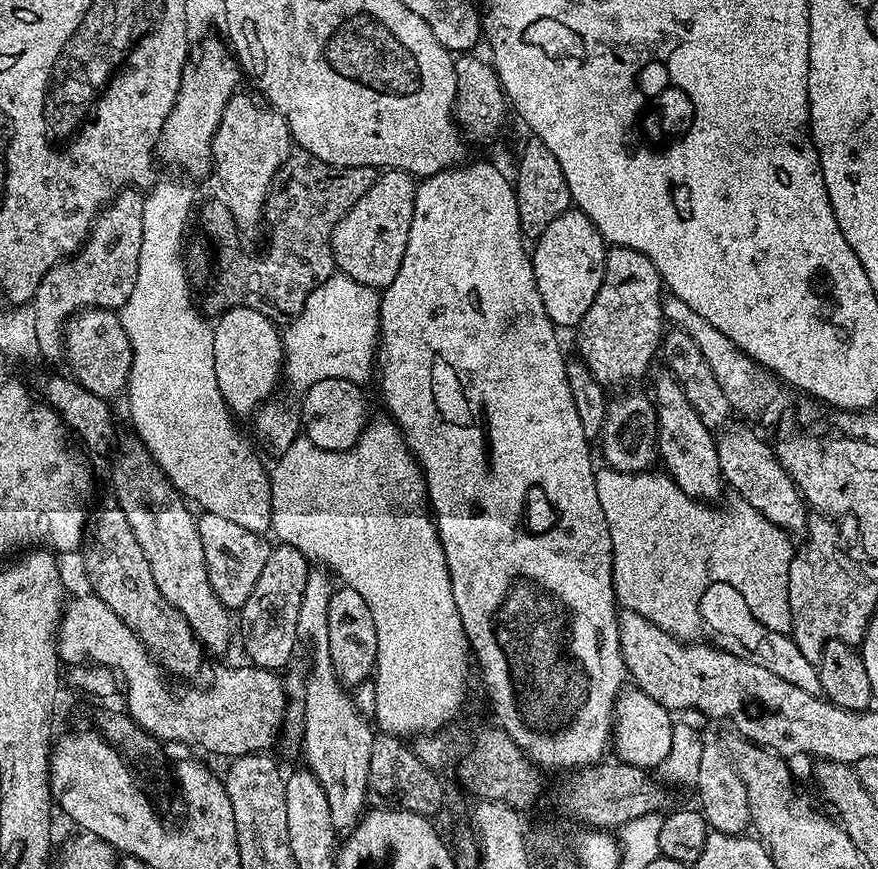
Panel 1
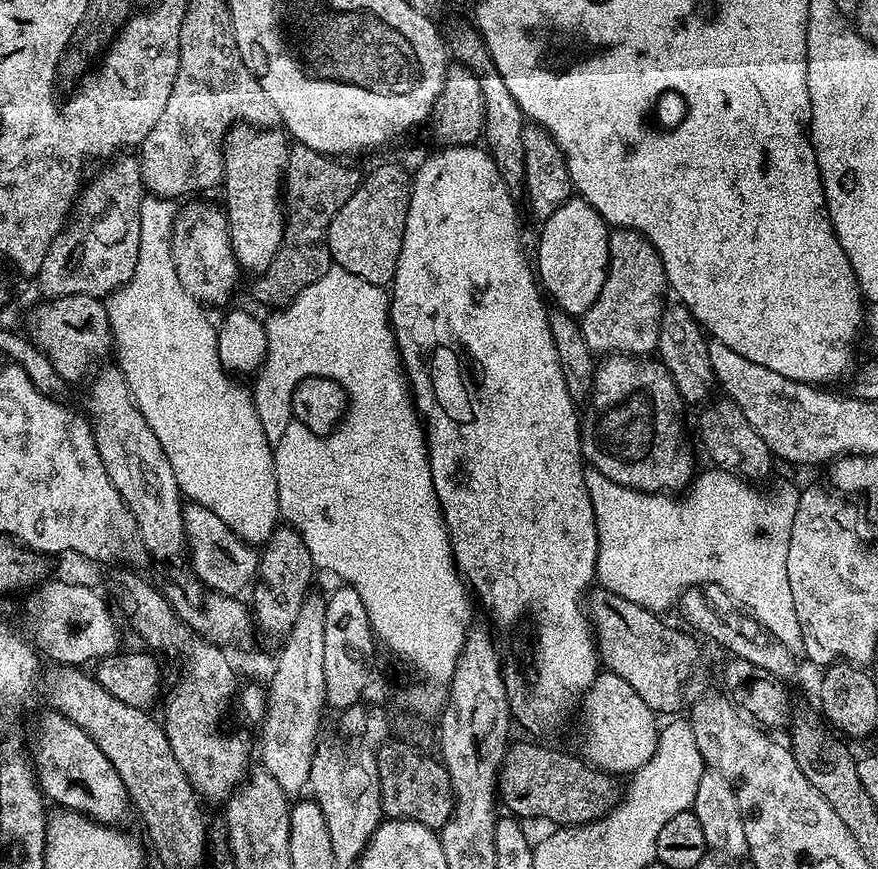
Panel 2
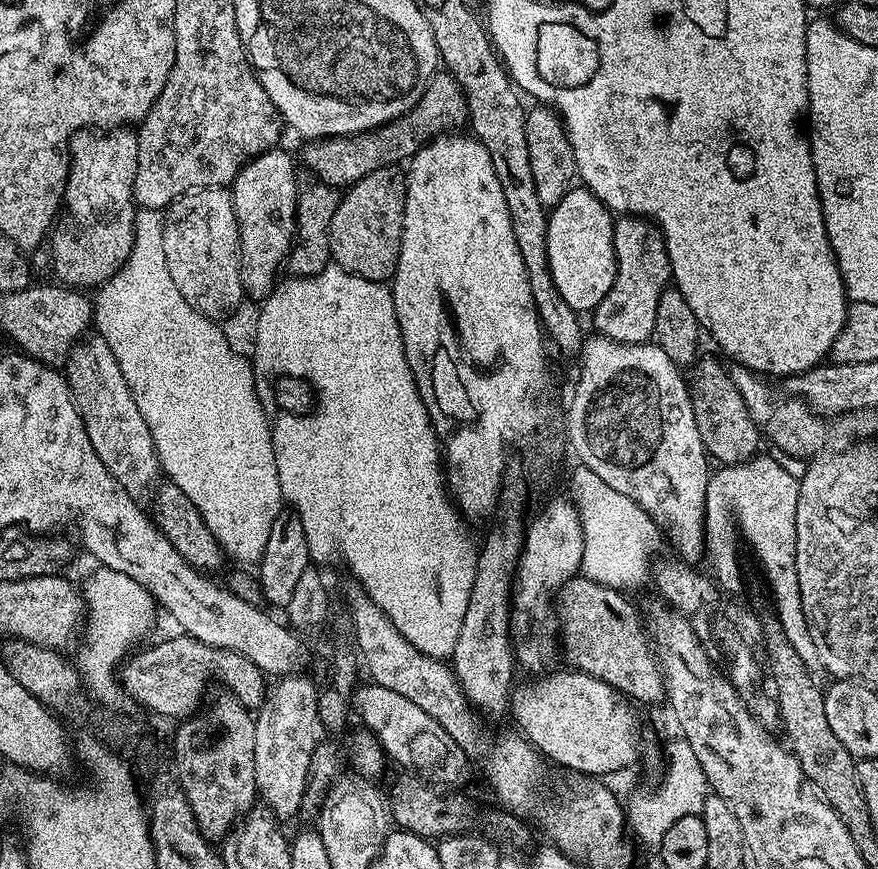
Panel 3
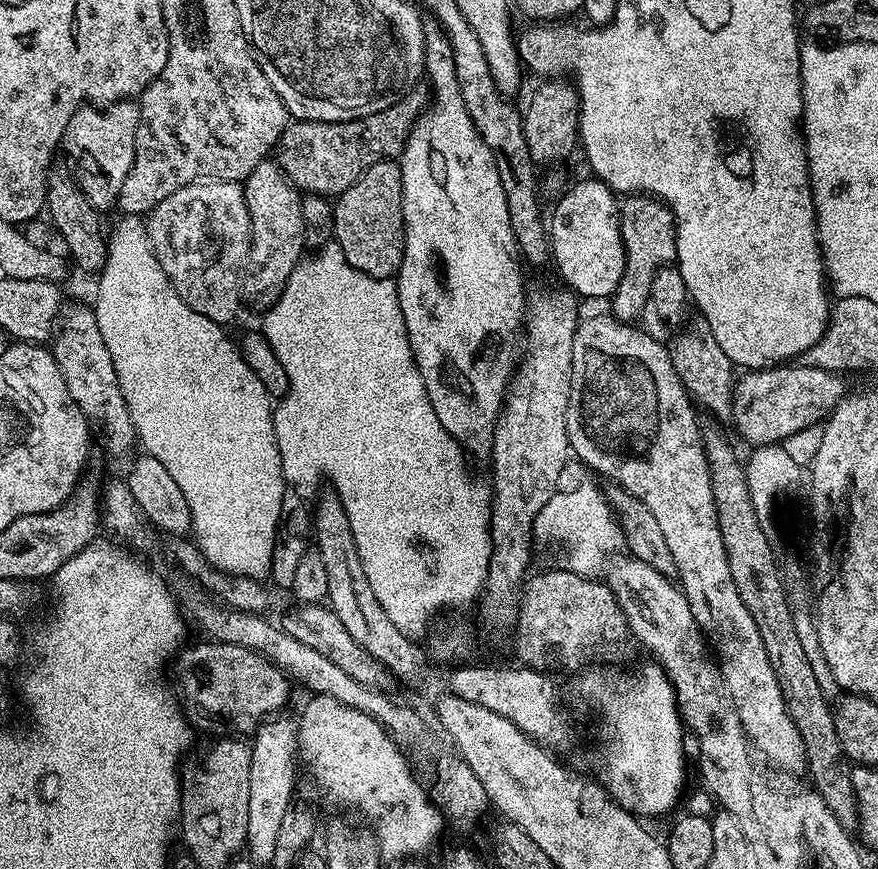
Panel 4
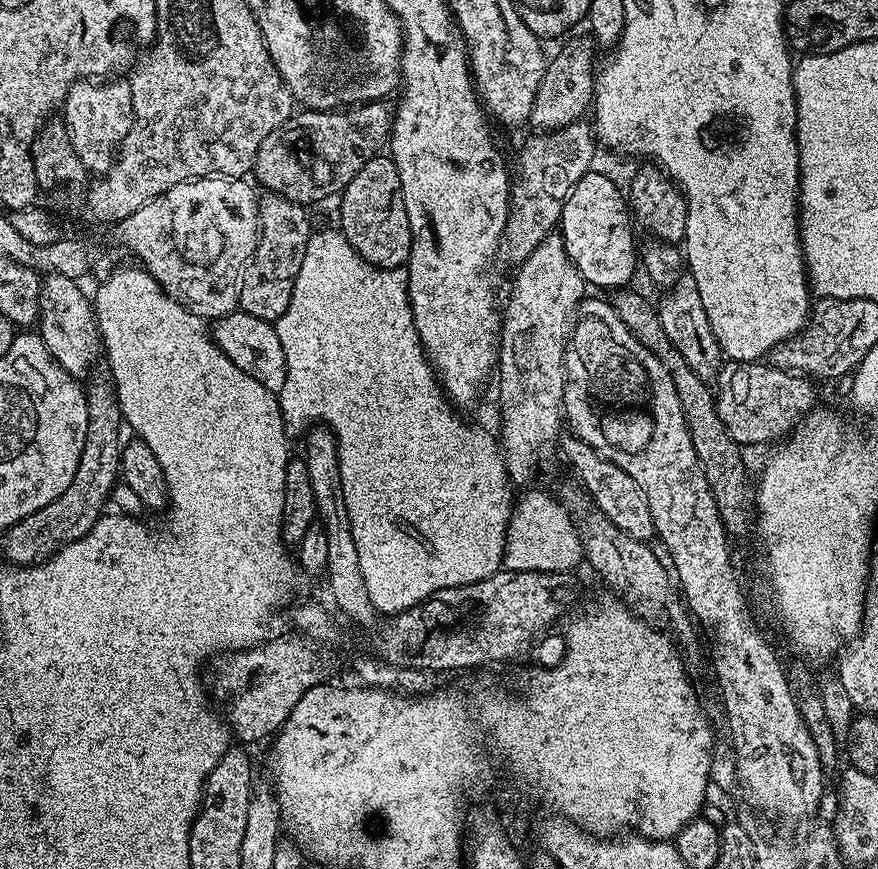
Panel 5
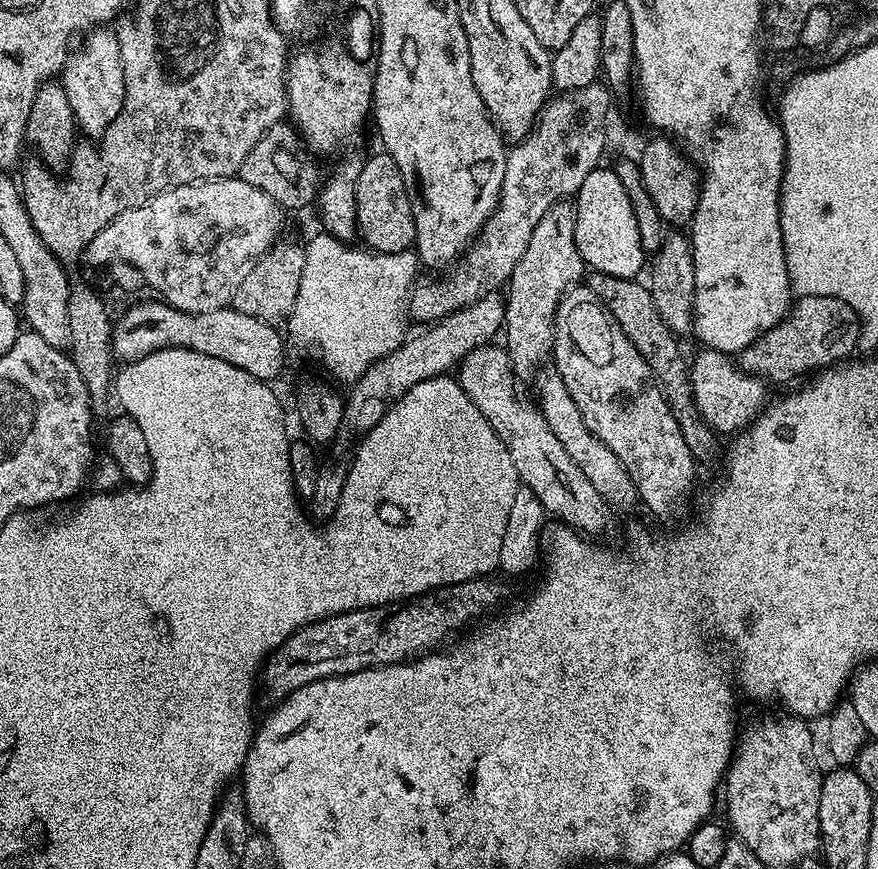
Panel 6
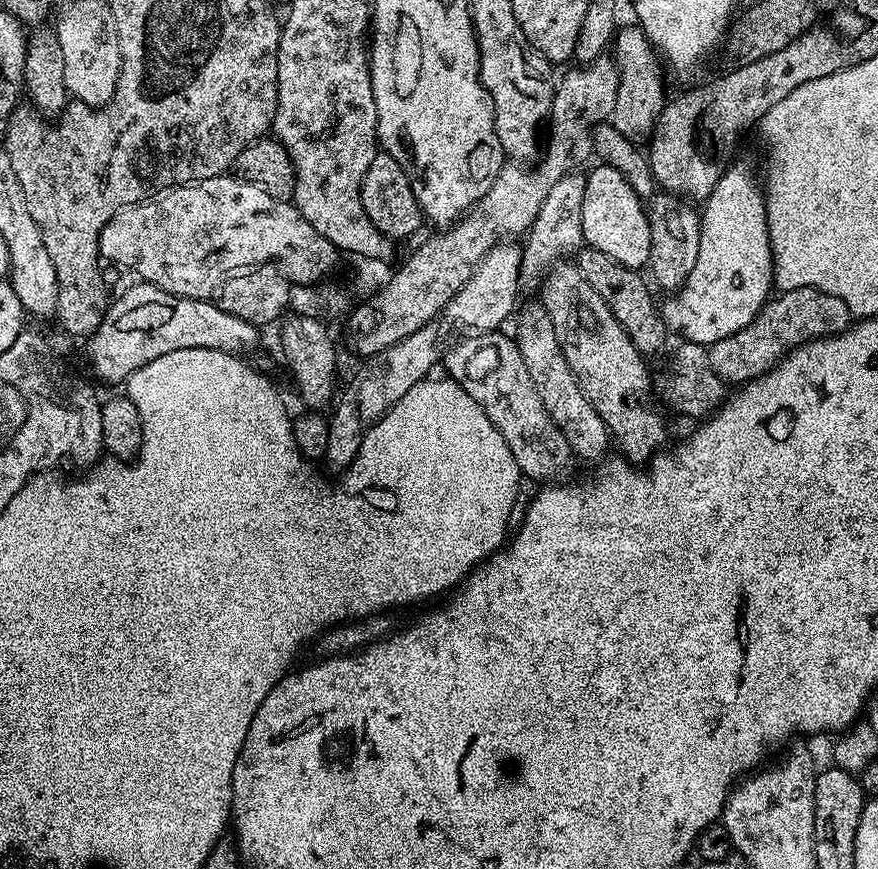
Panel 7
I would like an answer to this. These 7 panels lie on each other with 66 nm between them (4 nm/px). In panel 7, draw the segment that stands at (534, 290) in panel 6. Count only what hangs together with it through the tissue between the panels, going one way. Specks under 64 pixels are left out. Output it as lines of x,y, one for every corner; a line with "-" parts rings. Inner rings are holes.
583,175
564,176
554,182
538,218
534,218
531,228
526,233
526,241
520,254
520,287
525,293
541,287
549,270
556,264
567,261
579,253
584,244
582,234
582,198
586,198
586,179

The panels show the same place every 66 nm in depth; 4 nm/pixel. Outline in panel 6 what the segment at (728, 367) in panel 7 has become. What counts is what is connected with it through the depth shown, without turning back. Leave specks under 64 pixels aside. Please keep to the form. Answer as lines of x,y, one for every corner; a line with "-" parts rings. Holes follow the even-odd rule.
801,296
783,320
739,352
738,363
743,372
759,376
765,382
792,380
803,372
812,374
847,361
861,340
860,317
846,302
829,296

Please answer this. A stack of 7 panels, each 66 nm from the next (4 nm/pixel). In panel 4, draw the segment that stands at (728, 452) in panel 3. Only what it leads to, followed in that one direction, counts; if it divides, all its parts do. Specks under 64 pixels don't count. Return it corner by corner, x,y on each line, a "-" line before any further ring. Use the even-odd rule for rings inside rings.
695,318
688,324
688,329
668,348
678,378
684,384
689,396
701,409
705,408
712,416
727,421
732,415
732,390
734,387
734,366
726,358
722,346
714,338
710,326
702,318

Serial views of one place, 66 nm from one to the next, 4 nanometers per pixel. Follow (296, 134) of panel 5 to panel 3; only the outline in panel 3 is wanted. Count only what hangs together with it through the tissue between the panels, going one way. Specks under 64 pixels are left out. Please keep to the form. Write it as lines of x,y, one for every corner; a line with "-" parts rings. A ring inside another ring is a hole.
438,70
422,98
403,116
371,132
359,132
356,136
328,136
325,140
305,143
304,164
316,175
313,177
319,183
344,190
366,178
366,174
374,174
374,170
403,165
437,136
455,133
468,123
468,103
462,86
446,70

